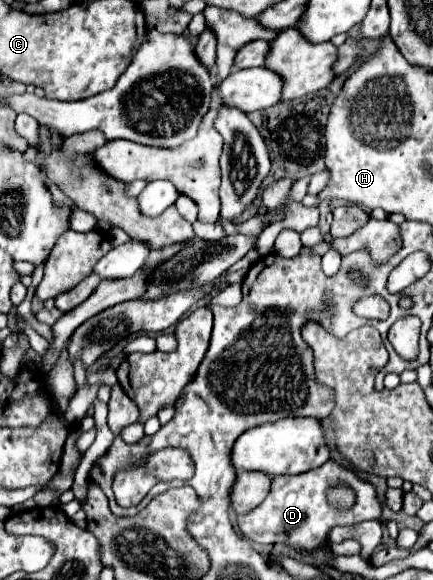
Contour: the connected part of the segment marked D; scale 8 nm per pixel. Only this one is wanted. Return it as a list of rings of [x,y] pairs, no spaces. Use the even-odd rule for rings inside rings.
[[[327,461],[325,465],[309,473],[301,473],[293,477],[275,477],[271,481],[271,491],[265,497],[265,501],[257,505],[251,513],[239,515],[237,525],[247,539],[261,545],[287,543],[299,549],[315,549],[321,543],[327,543],[327,535],[335,525],[353,525],[367,519],[381,519],[381,507],[383,503],[375,497],[373,485],[361,481],[359,477],[355,477],[353,471],[339,467],[335,461]],[[337,485],[347,485],[355,491],[353,507],[341,511],[327,501],[327,489]]]

